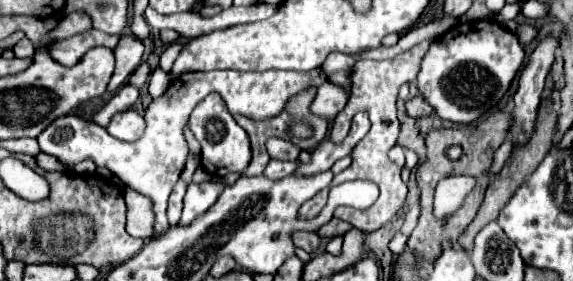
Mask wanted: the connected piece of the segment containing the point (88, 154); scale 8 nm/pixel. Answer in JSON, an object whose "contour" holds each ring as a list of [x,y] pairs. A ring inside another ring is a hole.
{"contour":[[[214,70],[214,72],[192,72],[192,74],[182,74],[178,78],[172,80],[172,84],[168,86],[168,90],[152,100],[152,104],[146,108],[144,120],[146,122],[146,130],[142,134],[142,138],[138,138],[136,142],[120,142],[114,136],[110,136],[102,126],[84,120],[78,114],[66,114],[62,118],[56,118],[40,136],[38,136],[38,144],[40,150],[56,156],[60,162],[74,166],[86,158],[92,158],[96,162],[96,166],[104,166],[108,168],[112,174],[116,174],[126,186],[134,188],[136,192],[152,198],[154,202],[154,214],[156,214],[156,224],[154,224],[154,236],[162,234],[170,224],[166,218],[166,204],[168,204],[168,196],[176,184],[176,180],[180,178],[180,172],[184,170],[186,164],[186,156],[188,156],[188,144],[184,140],[182,128],[188,122],[188,116],[192,112],[192,108],[208,96],[208,92],[218,92],[228,110],[232,114],[244,114],[248,118],[254,120],[262,120],[262,118],[270,118],[276,116],[286,100],[294,94],[298,94],[300,90],[304,90],[304,86],[320,86],[324,82],[324,74],[322,70],[312,70],[312,72],[282,72],[282,70],[268,70],[268,72],[234,72],[234,70]]]}

